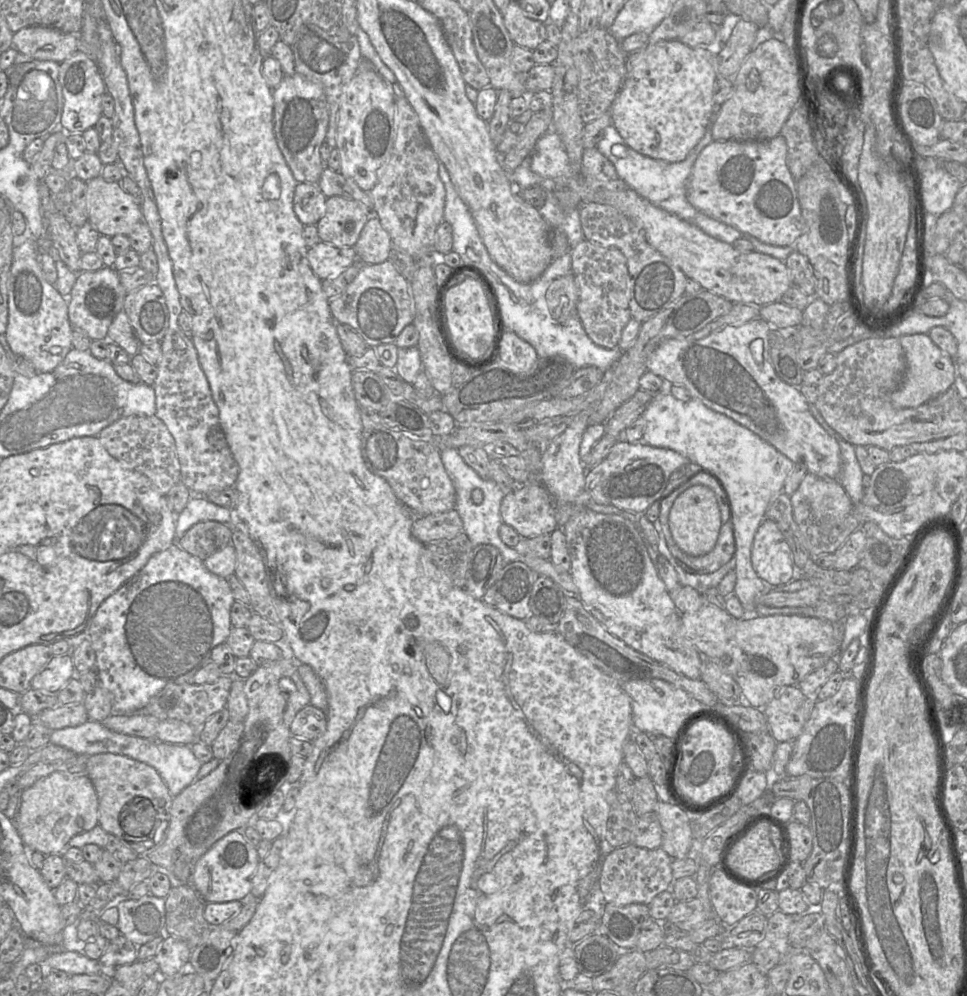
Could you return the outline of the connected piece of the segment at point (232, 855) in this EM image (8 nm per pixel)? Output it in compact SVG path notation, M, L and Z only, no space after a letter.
M233 830L197 860L191 874L191 885L206 903L239 900L243 905L246 897L252 896L252 879L259 861L256 846L246 840L244 830Z

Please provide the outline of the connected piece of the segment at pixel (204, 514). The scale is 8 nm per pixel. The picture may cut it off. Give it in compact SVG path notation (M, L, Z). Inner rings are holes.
M192 494L185 508L176 515L176 540L181 539L193 525L202 521L218 521L230 524L230 509L216 505L201 494Z

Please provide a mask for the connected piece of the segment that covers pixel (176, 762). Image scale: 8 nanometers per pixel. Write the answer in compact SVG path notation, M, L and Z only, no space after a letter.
M90 721L74 727L52 730L50 743L64 747L74 754L91 756L100 753L124 755L152 766L165 782L172 797L194 782L202 762L196 758L190 745L153 741L143 737L114 732L100 722Z

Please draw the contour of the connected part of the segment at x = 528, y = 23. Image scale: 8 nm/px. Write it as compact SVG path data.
M513 1L501 10L504 26L516 45L534 50L546 41L546 25L540 21L528 18L522 9Z

